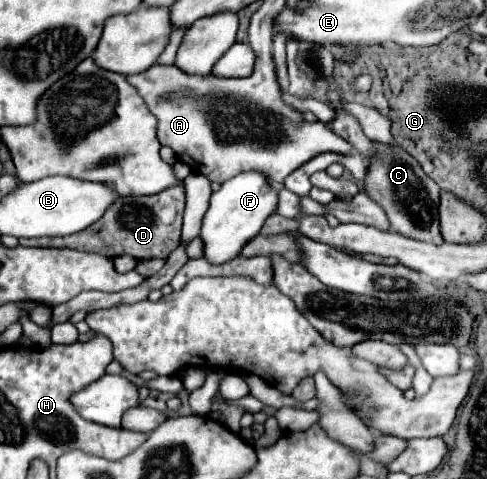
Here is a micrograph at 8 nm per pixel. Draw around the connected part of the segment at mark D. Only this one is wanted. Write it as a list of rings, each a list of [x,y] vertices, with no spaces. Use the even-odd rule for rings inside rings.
[[[176,184],[170,186],[158,194],[152,196],[122,196],[114,204],[108,206],[104,216],[88,226],[86,230],[78,234],[70,234],[64,238],[22,238],[20,244],[24,246],[56,246],[56,248],[78,248],[86,252],[98,252],[102,256],[132,256],[136,260],[150,260],[150,258],[162,258],[166,260],[174,248],[180,246],[180,222],[182,222],[182,210],[184,210],[184,186]],[[166,206],[174,208],[172,222],[162,220],[162,212]]]

